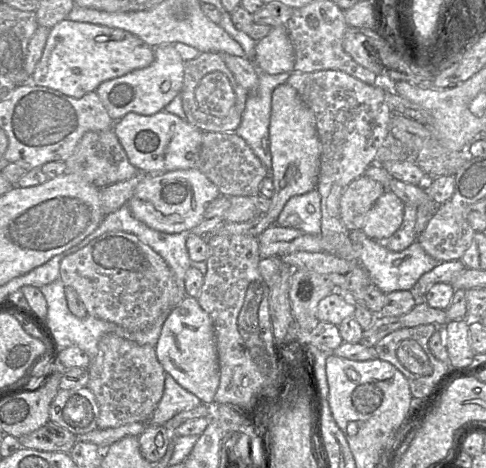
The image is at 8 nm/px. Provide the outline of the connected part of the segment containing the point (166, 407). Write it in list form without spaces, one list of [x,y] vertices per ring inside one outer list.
[[[165,372],[163,395],[147,424],[164,426],[179,412],[193,409],[201,404],[199,398],[181,387],[170,374]]]

